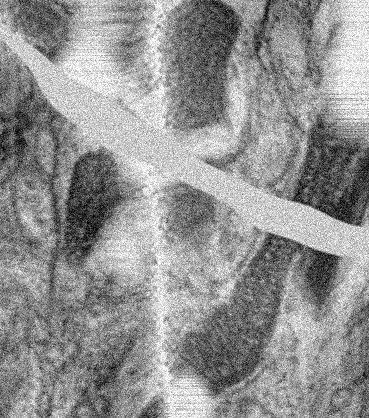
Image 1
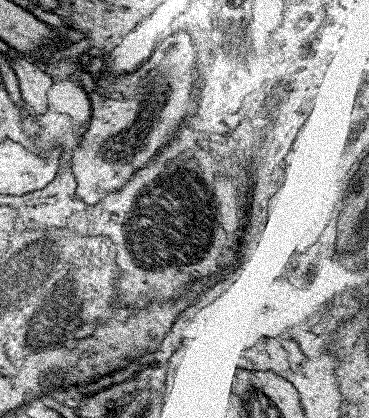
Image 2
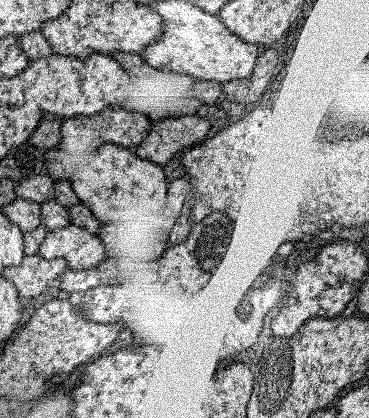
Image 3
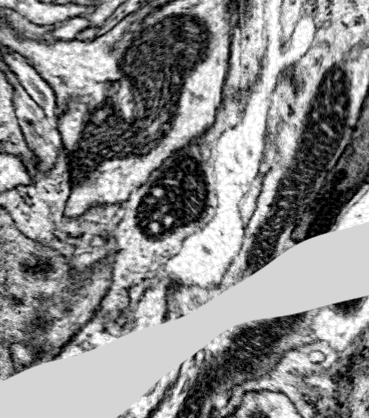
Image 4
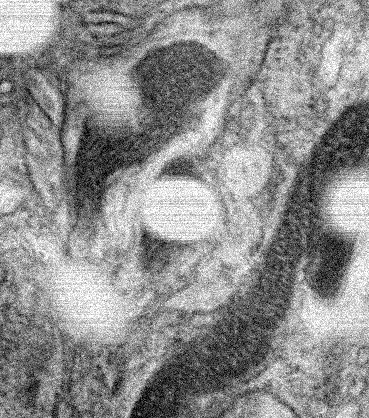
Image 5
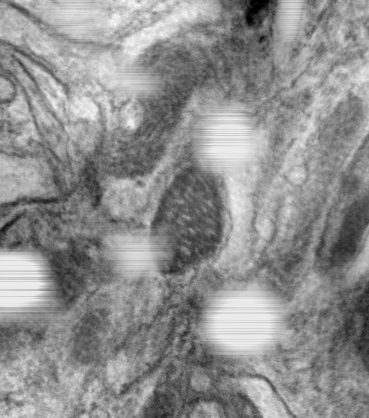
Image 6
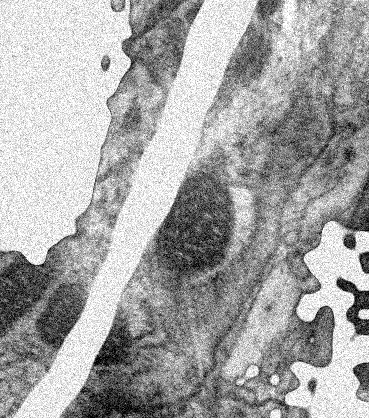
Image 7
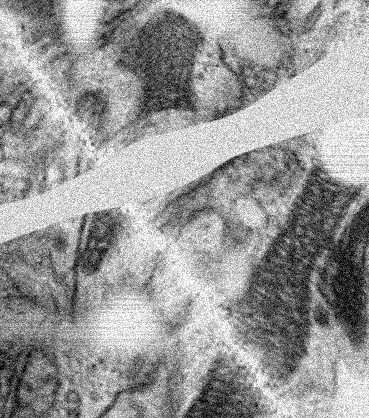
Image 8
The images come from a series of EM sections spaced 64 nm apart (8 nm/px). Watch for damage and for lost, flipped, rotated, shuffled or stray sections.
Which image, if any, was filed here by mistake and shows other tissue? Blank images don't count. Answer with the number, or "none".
3

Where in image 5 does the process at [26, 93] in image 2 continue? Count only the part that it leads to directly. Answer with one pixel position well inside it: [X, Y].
[44, 81]

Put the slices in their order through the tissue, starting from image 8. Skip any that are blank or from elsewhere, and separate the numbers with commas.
8, 1, 5, 4, 6, 2, 7

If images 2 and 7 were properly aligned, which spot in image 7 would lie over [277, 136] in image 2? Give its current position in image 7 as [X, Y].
[325, 148]

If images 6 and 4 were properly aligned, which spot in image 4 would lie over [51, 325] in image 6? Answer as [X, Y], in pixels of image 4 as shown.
[30, 292]

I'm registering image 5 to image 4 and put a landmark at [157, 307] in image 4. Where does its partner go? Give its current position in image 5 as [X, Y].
[151, 337]

